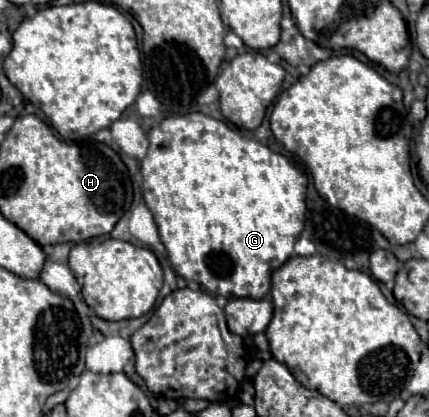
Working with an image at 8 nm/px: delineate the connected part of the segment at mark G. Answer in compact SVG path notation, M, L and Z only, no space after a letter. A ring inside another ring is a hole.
M203 113L165 117L149 131L149 149L141 161L141 175L145 205L159 227L175 273L203 285L209 293L213 293L217 281L221 281L221 289L225 289L225 281L249 285L249 277L253 281L257 277L271 281L271 273L293 255L293 245L303 231L307 175L287 157L273 153L225 121Z

